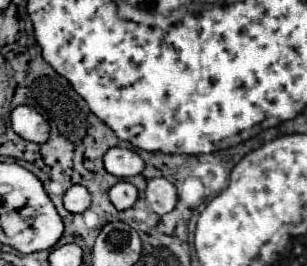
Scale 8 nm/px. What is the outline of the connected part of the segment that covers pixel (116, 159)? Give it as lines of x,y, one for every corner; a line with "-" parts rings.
113,147
105,153
103,157
103,163
105,163
105,171
115,175
115,177
133,177
133,175
139,175
143,171
143,159
131,151
131,149
123,149
123,147

